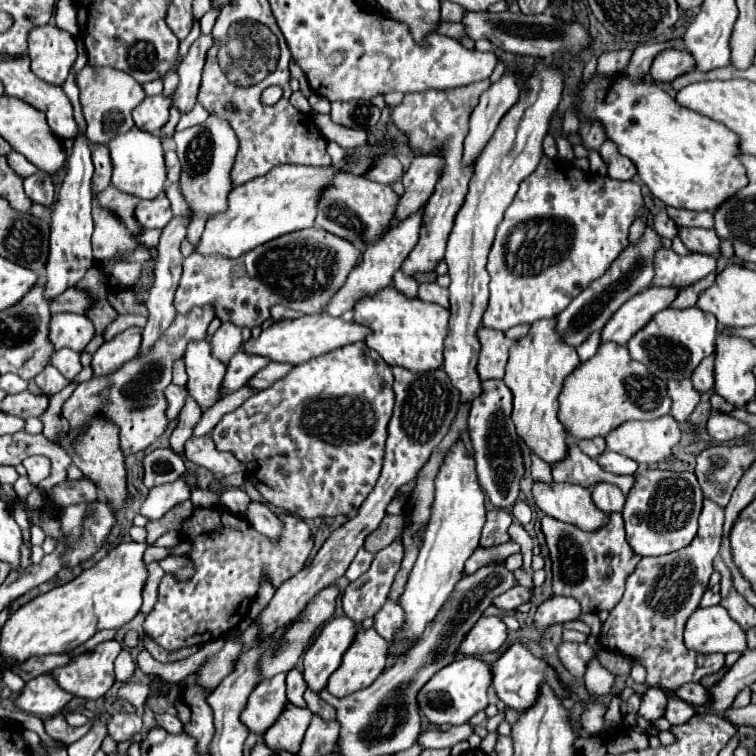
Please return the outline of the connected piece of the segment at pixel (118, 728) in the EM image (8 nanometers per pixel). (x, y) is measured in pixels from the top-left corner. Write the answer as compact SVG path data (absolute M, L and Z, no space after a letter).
M123 710L113 712L107 724L107 732L109 736L115 738L115 742L129 740L139 730L141 730L141 718L135 712L123 712Z

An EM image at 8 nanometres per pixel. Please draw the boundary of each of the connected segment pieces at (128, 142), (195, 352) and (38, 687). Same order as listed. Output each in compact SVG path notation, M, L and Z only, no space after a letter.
M131 130L127 134L115 136L115 140L109 142L111 160L113 160L113 186L129 196L135 196L139 200L153 200L157 198L167 180L167 166L163 158L163 146L161 138L157 134L147 134L139 130Z
M209 338L191 342L185 350L185 366L189 374L189 394L201 408L211 408L219 400L219 384L225 376L225 366L211 354Z
M45 672L25 682L19 696L13 698L13 704L23 712L53 716L61 712L61 708L65 708L73 698L75 696L71 692L65 692L63 688L59 688L51 672Z

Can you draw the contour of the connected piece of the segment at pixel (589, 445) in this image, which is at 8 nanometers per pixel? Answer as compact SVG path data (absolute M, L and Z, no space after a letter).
M595 438L595 440L579 440L577 446L579 446L589 458L595 458L595 460L607 450L603 438Z

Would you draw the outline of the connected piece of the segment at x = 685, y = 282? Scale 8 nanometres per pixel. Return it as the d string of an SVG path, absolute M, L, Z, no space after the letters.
M659 248L655 252L653 268L655 276L651 286L671 286L683 290L711 274L715 270L715 258L707 254L677 256L673 250Z

